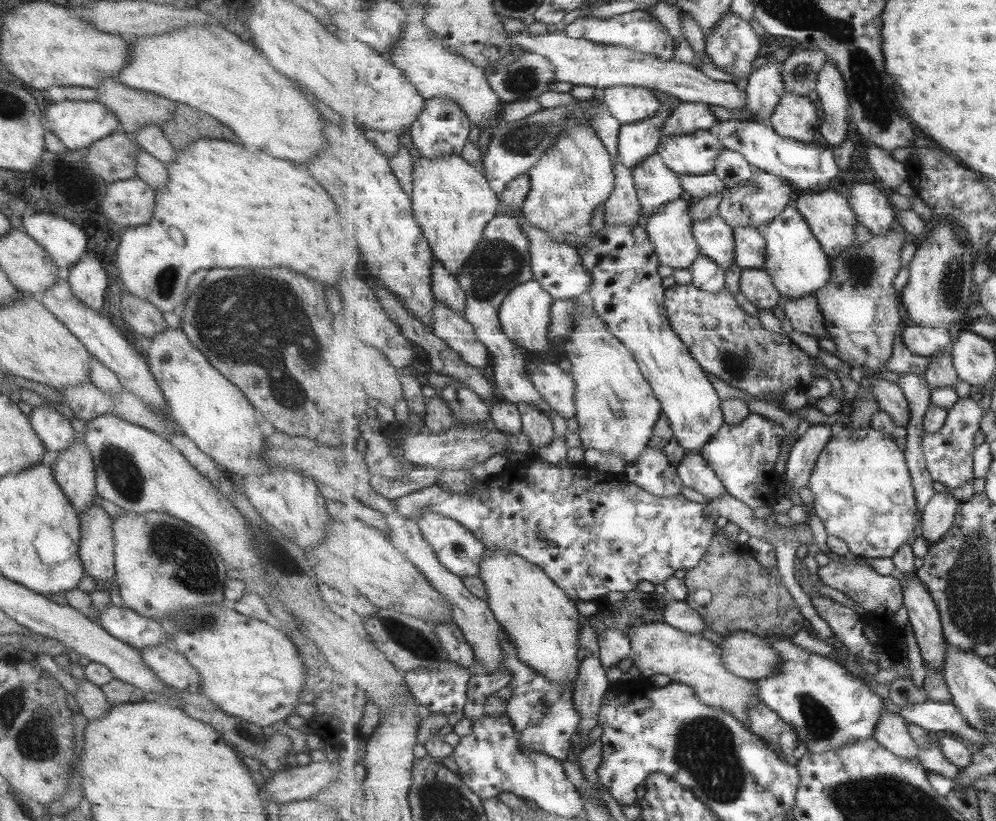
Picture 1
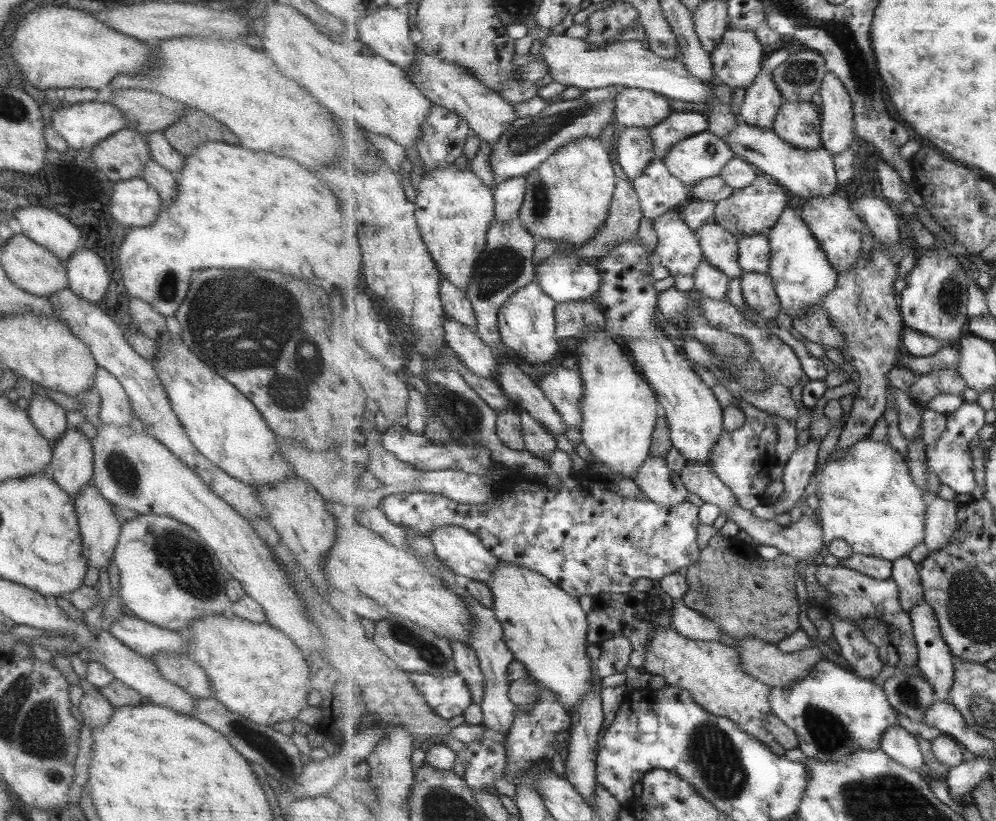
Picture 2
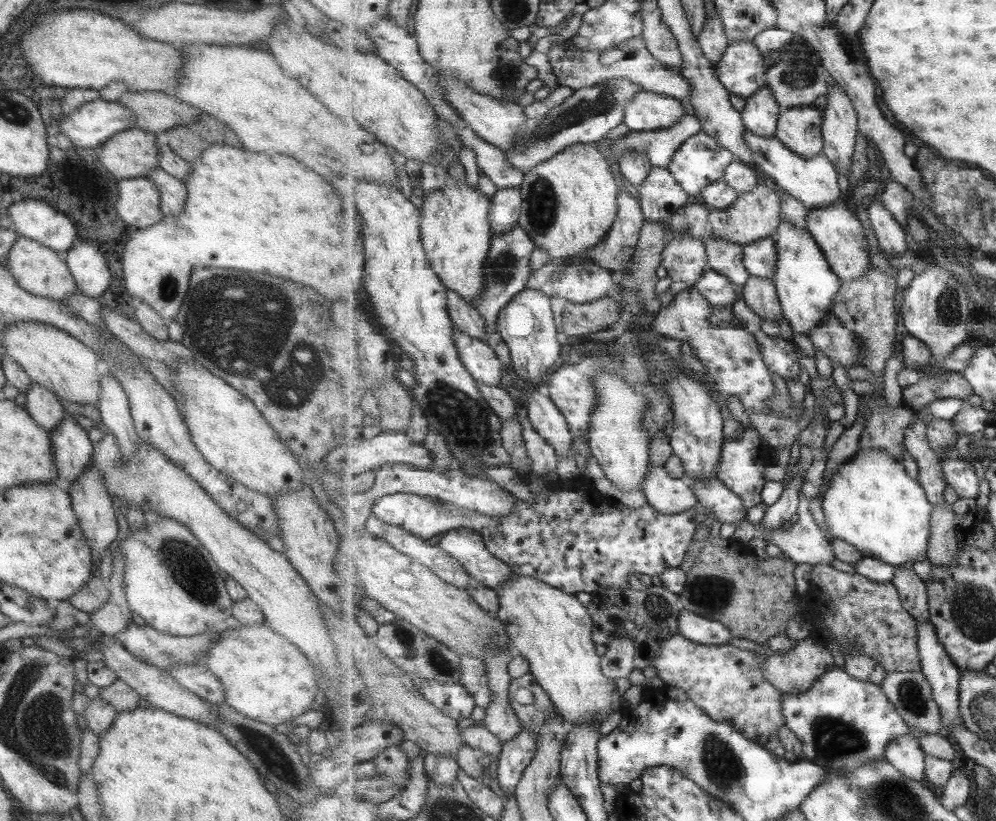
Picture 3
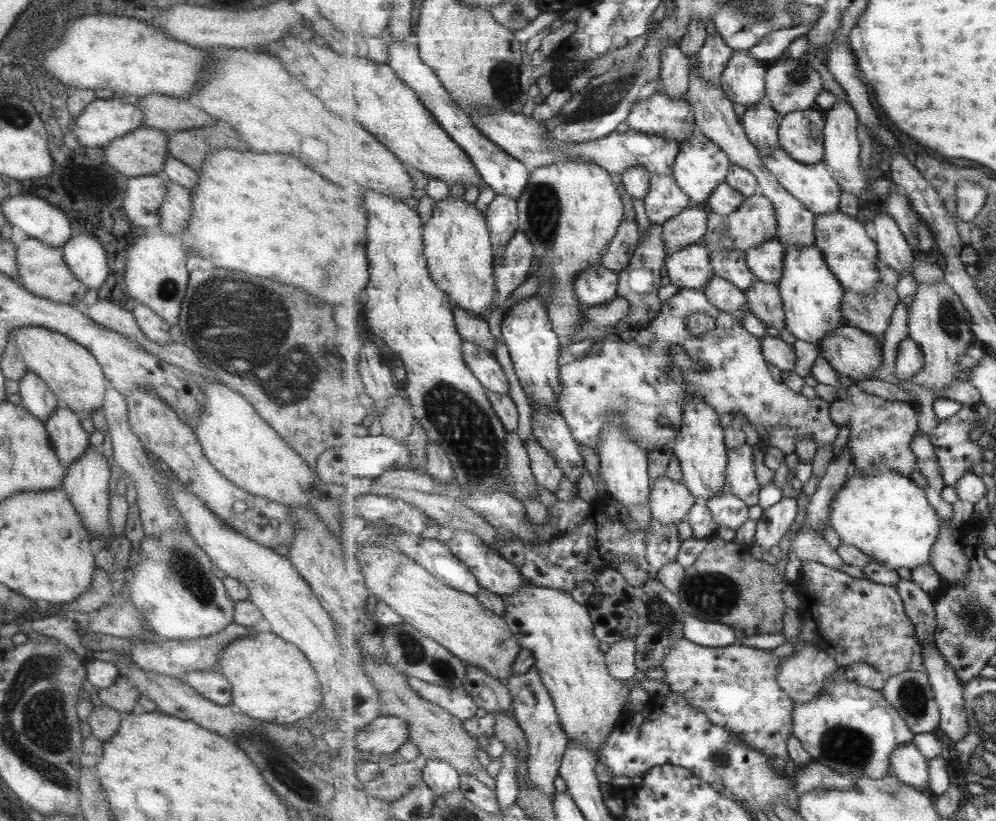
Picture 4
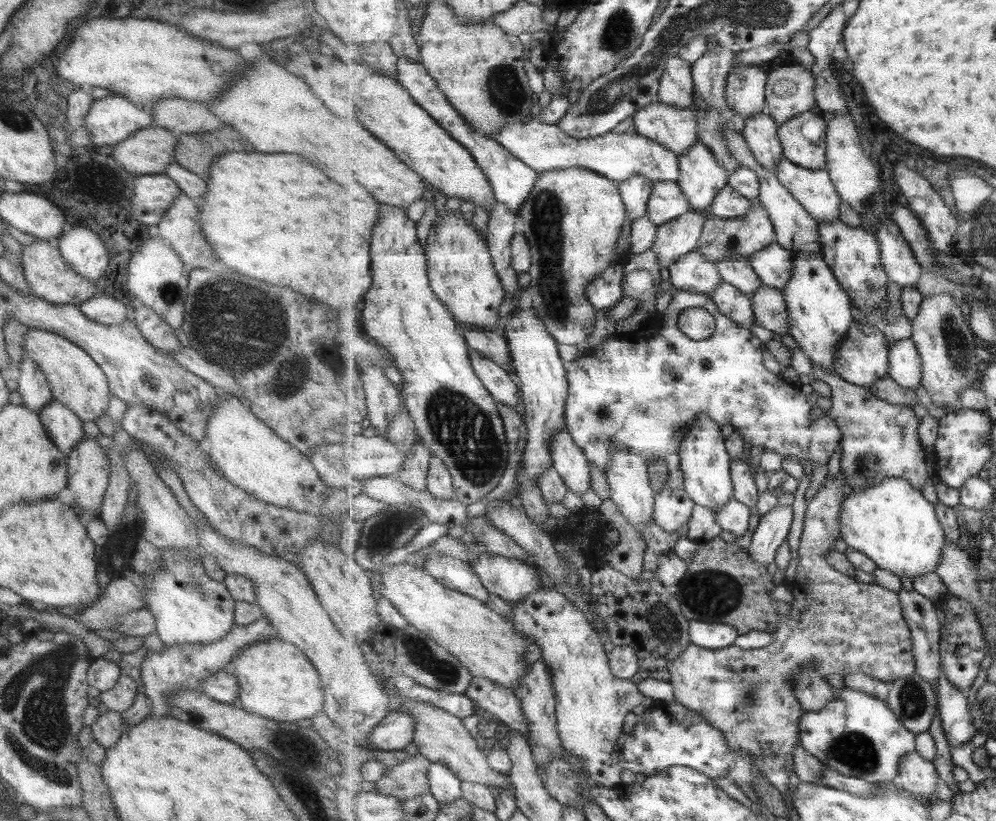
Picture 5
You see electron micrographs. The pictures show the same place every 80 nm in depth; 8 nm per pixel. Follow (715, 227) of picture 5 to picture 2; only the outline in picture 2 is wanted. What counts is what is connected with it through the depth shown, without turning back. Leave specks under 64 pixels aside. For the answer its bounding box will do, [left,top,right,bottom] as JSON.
[711,173,793,240]

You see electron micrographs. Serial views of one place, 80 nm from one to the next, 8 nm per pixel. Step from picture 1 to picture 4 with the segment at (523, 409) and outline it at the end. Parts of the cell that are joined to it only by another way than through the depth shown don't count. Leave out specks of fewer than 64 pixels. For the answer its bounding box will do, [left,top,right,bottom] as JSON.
[526,438,565,492]

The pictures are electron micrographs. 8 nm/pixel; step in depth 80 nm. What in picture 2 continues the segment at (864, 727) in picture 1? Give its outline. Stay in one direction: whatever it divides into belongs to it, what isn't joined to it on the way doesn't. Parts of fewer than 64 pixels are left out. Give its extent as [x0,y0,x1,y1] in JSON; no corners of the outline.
[770,659,899,762]

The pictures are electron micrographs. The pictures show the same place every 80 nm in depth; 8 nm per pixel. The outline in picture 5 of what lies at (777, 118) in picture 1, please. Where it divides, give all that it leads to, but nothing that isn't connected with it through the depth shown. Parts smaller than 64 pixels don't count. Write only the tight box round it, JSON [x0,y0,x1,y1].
[779,111,828,170]

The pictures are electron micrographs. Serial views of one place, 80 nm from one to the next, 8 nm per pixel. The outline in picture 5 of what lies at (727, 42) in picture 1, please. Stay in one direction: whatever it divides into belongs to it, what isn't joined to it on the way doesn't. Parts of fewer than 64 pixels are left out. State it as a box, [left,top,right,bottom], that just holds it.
[726,67,768,120]

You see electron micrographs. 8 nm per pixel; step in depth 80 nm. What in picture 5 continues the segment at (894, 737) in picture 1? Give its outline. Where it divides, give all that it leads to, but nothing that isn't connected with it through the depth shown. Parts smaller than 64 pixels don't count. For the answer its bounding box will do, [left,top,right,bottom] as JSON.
[893,751,939,801]

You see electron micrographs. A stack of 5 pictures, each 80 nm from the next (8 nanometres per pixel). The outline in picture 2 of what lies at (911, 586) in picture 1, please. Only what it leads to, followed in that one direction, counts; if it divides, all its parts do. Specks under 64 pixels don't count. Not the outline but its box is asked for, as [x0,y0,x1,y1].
[911,600,956,702]

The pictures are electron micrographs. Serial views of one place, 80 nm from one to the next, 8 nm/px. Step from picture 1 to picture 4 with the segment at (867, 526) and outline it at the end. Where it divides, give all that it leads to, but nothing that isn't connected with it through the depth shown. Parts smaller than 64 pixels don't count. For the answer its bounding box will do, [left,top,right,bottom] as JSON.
[830,467,942,571]

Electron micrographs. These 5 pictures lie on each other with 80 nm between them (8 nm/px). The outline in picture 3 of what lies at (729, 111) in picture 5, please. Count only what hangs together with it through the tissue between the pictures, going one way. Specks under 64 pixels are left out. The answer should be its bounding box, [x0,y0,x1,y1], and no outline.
[698,9,730,68]

